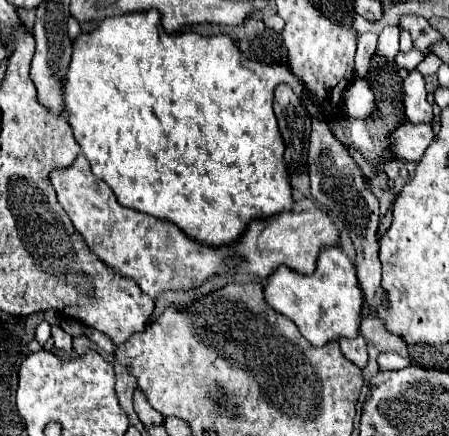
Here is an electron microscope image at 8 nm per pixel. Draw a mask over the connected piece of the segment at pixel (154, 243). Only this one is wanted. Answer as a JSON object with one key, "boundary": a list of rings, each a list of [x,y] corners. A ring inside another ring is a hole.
{"boundary":[[[79,155],[69,167],[57,167],[51,171],[49,181],[89,251],[113,271],[131,277],[145,295],[151,295],[153,299],[167,291],[191,291],[201,287],[201,283],[213,275],[245,273],[267,279],[267,275],[283,263],[299,273],[313,273],[319,249],[323,245],[337,245],[339,233],[333,221],[327,213],[317,209],[311,199],[301,199],[299,203],[293,203],[289,211],[275,217],[253,219],[235,243],[211,247],[187,237],[169,221],[119,205],[111,187],[91,173],[83,155]]]}

